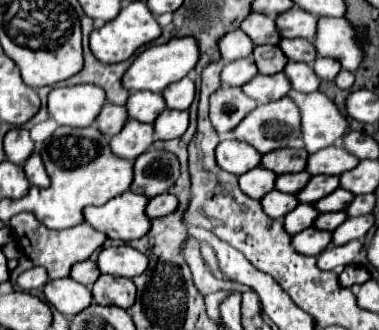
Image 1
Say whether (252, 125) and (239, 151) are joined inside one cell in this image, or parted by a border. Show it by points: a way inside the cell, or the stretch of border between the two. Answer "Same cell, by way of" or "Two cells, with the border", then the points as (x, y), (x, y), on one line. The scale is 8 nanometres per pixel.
Two cells, with the border (229, 137), (232, 139), (247, 142), (247, 144), (251, 144), (251, 146), (254, 146), (259, 152), (261, 152), (261, 154), (264, 155)

